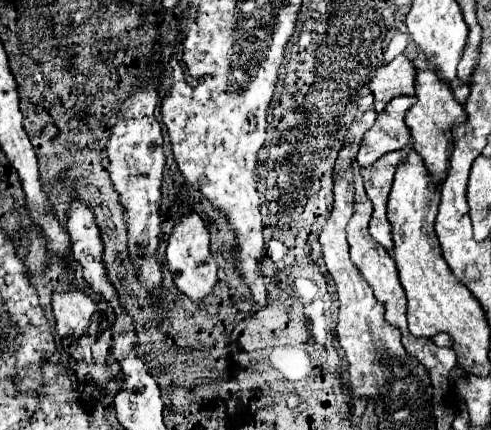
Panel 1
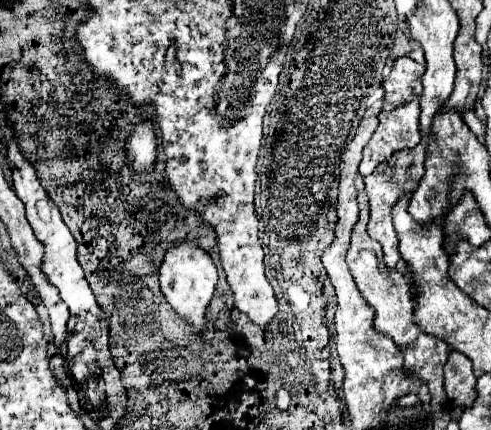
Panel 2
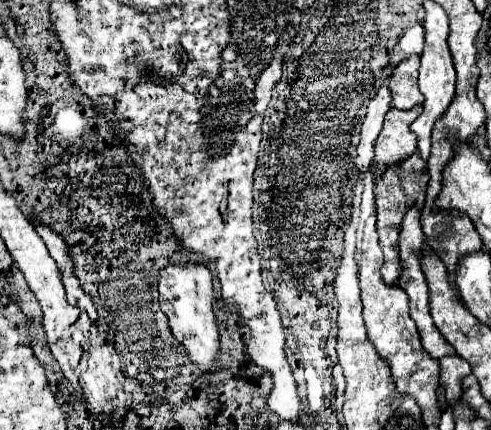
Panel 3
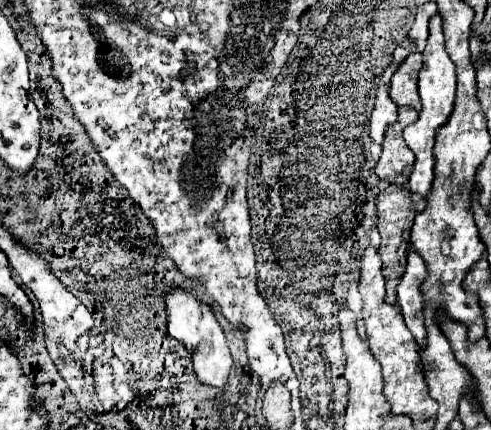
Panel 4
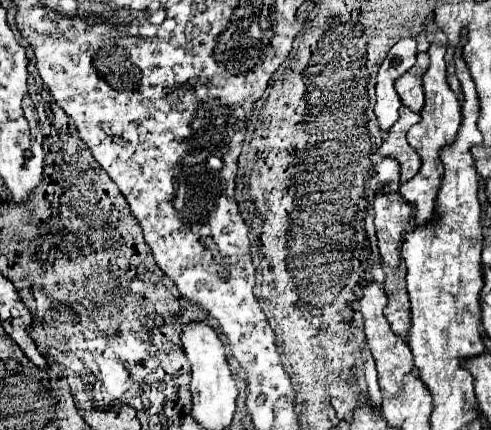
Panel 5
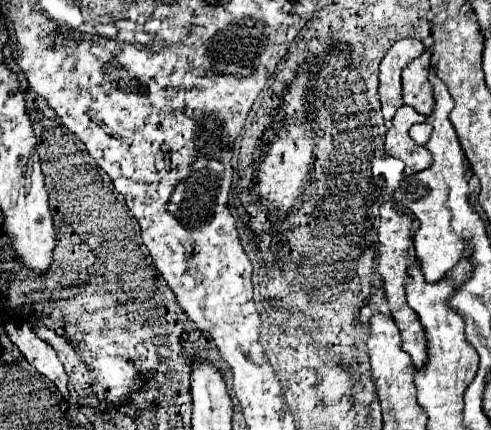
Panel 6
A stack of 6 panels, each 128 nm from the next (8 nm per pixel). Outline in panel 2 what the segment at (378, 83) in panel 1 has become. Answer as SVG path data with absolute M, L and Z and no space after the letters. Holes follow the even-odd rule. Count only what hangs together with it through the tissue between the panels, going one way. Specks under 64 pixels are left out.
M404 56L394 62L390 76L382 82L384 88L384 110L394 110L418 98L422 94L420 78L424 74L424 64L414 62Z

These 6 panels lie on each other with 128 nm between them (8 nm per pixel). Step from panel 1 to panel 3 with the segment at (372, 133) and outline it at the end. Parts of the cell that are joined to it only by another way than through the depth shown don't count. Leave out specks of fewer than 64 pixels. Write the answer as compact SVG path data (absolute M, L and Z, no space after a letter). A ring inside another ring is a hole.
M422 106L412 110L388 110L384 118L384 128L376 140L374 156L374 176L380 178L390 166L400 164L410 158L416 150L416 138L410 132L410 124L420 116Z

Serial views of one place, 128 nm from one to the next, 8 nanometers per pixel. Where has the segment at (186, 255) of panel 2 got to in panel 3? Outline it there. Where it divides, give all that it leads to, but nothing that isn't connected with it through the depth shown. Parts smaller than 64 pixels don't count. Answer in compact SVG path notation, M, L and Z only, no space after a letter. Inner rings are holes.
M178 264L162 268L158 276L160 308L168 316L174 338L186 348L190 360L202 370L212 372L220 362L220 332L212 312L212 274L202 264Z

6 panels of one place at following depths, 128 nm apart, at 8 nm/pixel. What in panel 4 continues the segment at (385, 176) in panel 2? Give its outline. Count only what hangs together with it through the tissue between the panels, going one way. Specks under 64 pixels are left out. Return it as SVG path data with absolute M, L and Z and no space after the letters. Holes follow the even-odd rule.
M386 186L378 194L378 232L382 236L380 244L380 258L382 258L382 274L386 278L386 302L396 304L396 286L400 284L406 268L406 254L408 254L408 230L414 224L418 214L420 198L410 194L406 186Z

